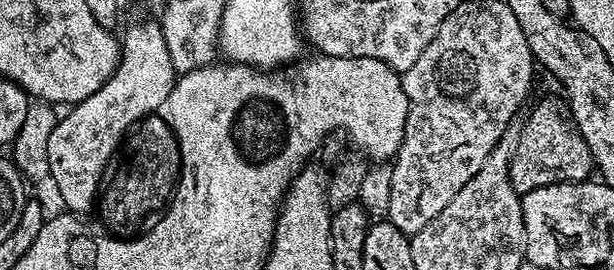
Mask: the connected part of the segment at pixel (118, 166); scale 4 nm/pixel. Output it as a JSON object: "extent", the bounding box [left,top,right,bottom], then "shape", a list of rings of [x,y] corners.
{"extent":[97,115,179,239],"shape":[[[148,115],[127,130],[99,184],[97,213],[108,234],[130,239],[146,230],[166,210],[179,180],[179,141],[167,118]]]}

